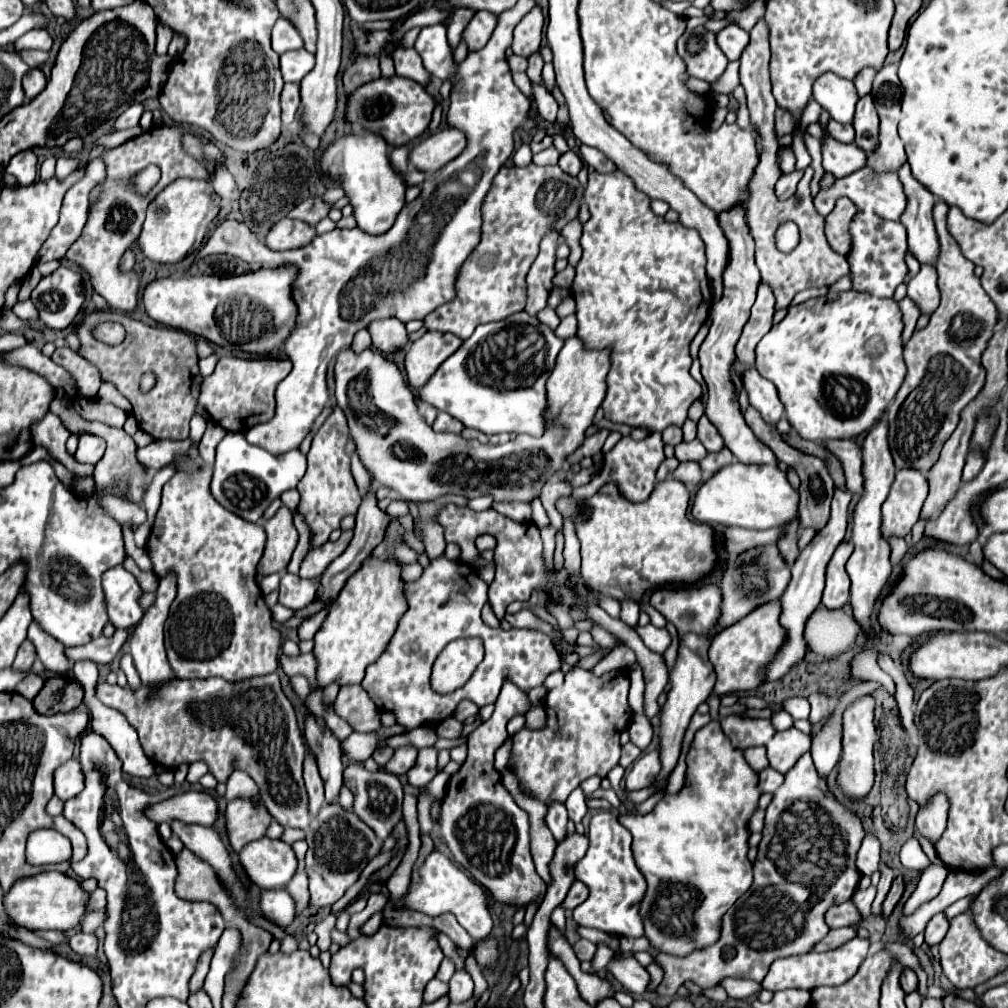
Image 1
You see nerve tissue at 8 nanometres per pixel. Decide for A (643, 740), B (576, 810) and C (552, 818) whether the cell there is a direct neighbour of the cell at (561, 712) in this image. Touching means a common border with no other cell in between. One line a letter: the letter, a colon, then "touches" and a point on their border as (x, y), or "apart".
A: touches (628, 721)
B: touches (571, 792)
C: touches (556, 801)

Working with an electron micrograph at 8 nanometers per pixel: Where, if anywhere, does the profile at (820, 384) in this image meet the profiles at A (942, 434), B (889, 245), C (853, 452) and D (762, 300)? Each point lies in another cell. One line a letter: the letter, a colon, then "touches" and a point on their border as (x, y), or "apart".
A: touches (901, 383)
B: touches (871, 294)
C: touches (840, 438)
D: touches (759, 342)

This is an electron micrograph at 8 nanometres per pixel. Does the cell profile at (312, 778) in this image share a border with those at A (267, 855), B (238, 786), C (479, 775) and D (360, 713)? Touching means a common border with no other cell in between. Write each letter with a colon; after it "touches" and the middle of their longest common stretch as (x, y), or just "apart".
A: apart
B: apart
C: apart
D: apart

